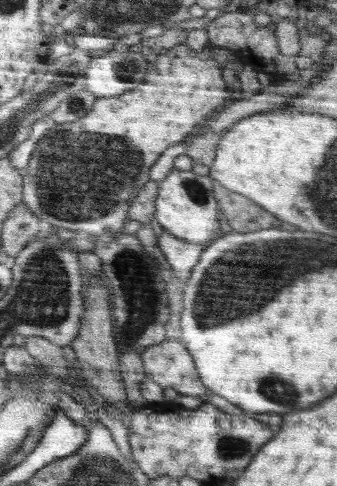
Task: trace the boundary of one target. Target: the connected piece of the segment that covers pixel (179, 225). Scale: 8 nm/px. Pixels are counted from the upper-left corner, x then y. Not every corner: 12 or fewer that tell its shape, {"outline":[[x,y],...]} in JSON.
{"outline":[[172,168],[155,218],[207,246],[222,238],[212,178]]}

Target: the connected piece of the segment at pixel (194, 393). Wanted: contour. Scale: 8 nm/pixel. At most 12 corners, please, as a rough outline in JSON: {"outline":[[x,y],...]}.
{"outline":[[176,336],[148,347],[147,378],[208,402],[195,360]]}

